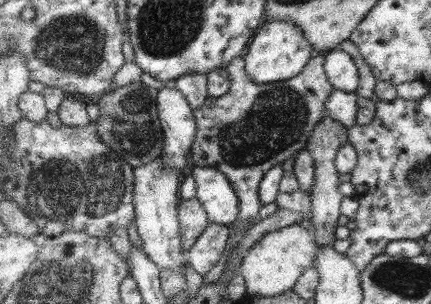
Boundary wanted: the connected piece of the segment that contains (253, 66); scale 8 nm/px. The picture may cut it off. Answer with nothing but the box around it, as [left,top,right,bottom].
[246,21,317,83]

